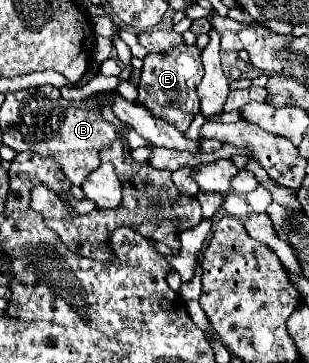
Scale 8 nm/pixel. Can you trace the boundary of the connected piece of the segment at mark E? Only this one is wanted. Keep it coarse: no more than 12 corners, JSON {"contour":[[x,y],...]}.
{"contour":[[199,47],[151,53],[139,103],[187,131],[199,111]]}

